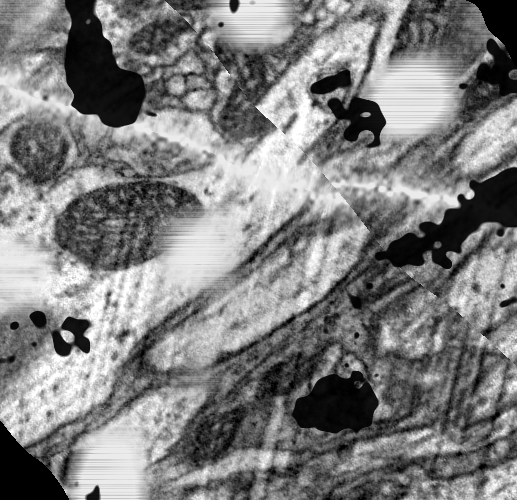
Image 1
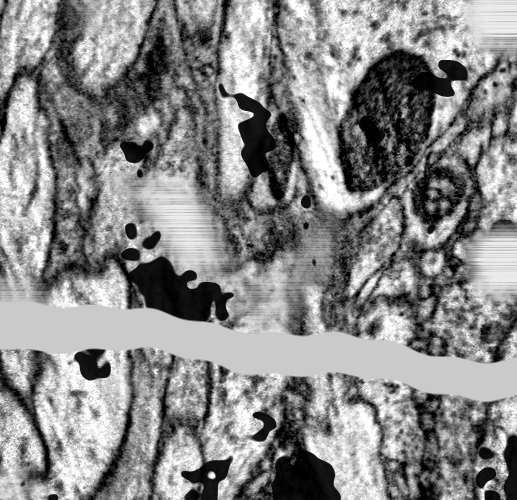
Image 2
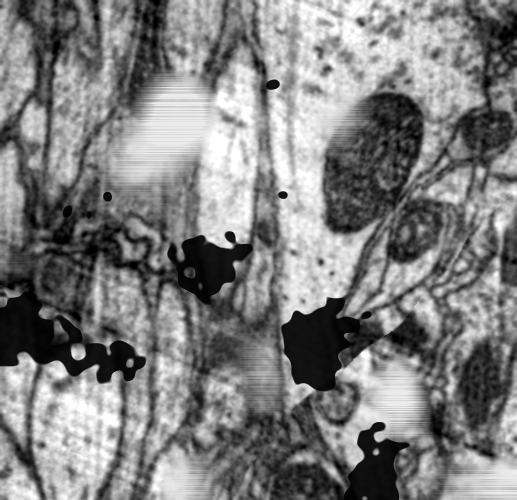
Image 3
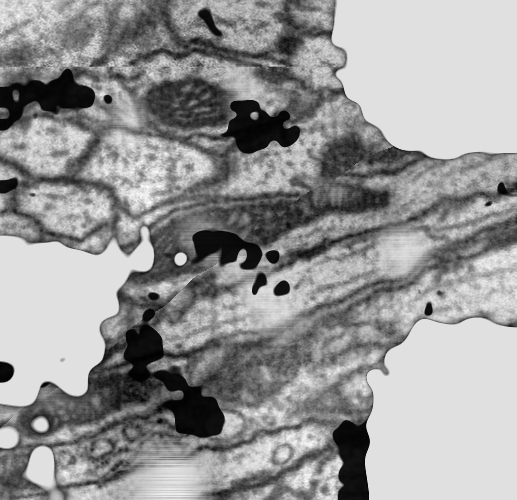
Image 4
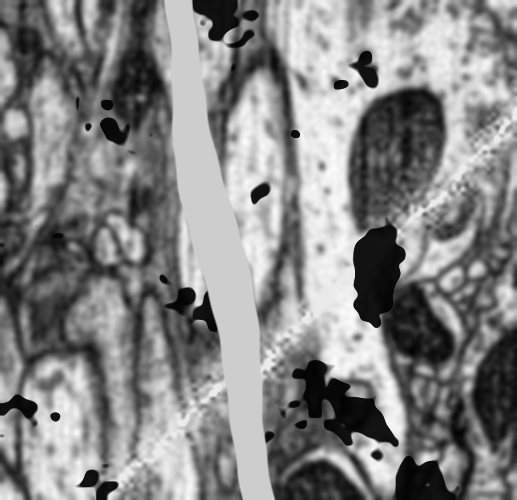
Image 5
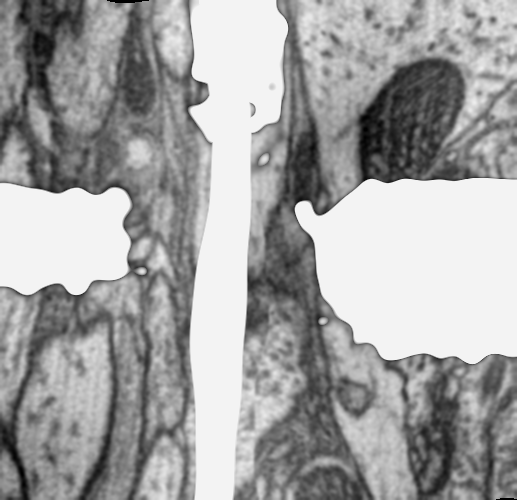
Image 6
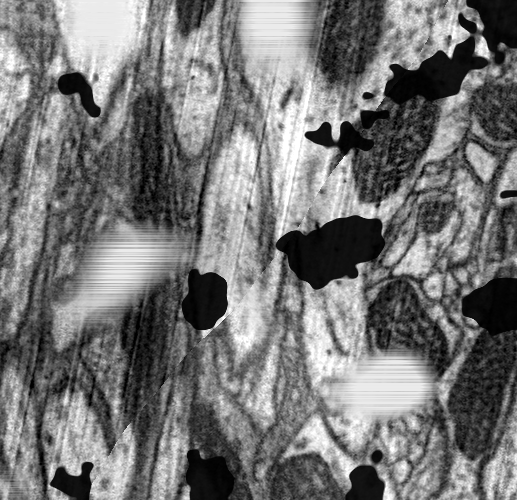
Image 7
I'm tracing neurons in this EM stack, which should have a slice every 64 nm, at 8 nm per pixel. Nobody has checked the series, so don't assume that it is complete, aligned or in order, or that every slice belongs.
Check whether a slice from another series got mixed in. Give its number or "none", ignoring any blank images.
4

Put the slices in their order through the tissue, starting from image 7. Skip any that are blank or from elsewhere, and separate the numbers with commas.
7, 1, 5, 3, 6, 2

